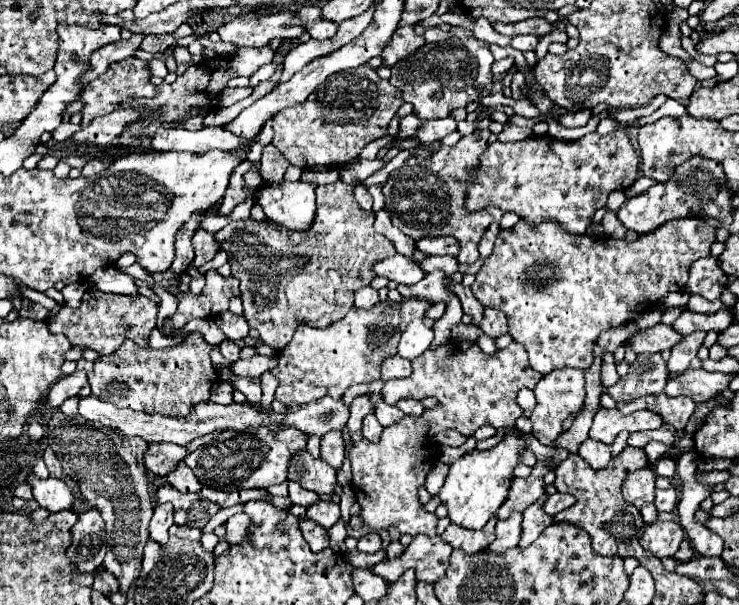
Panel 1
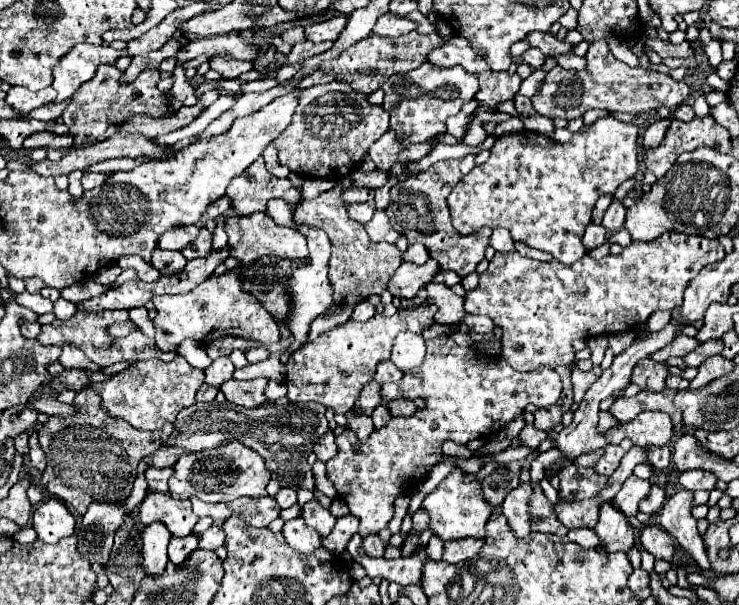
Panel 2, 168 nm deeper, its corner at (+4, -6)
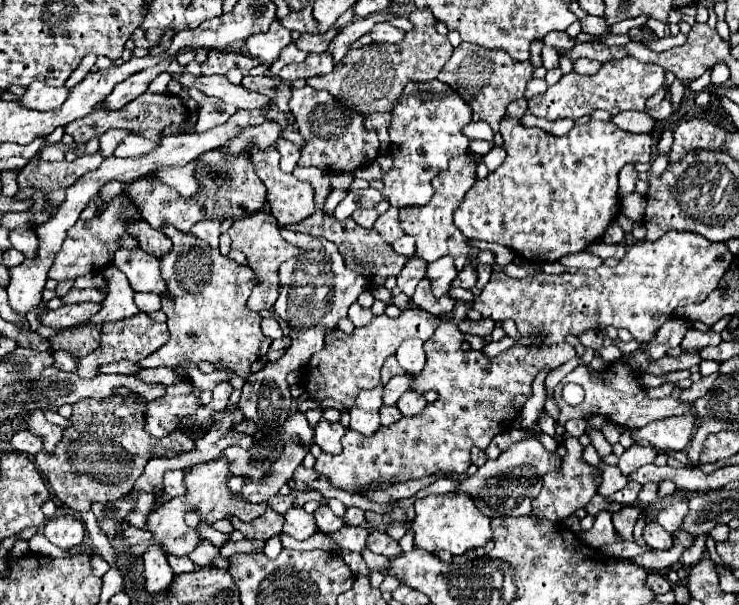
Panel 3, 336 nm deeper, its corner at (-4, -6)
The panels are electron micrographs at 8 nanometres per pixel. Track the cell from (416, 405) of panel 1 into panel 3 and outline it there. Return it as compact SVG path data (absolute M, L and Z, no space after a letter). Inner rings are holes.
M404 392L398 400L398 410L404 414L404 416L414 416L418 412L424 410L426 406L426 400L422 394L416 394L416 392Z

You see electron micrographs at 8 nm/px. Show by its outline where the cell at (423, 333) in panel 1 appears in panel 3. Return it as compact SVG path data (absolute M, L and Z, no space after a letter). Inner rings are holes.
M408 338L400 344L400 348L396 350L396 358L398 358L398 364L408 372L408 374L414 374L414 372L420 372L424 368L424 362L426 362L426 356L424 356L424 350L422 350L422 340L418 338Z

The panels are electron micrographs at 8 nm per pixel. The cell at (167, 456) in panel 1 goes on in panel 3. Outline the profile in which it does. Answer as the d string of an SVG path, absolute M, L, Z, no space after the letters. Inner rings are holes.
M168 470L164 474L164 492L168 494L166 498L174 498L174 496L182 496L186 492L186 486L182 482L184 474L180 470Z

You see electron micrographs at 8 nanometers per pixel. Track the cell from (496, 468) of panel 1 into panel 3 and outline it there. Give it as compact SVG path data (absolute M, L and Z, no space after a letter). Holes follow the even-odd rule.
M442 494L442 496L428 496L422 500L416 500L416 518L412 520L414 530L414 546L424 548L428 552L448 550L452 554L464 554L472 548L486 546L488 540L492 540L490 530L490 518L484 516L470 494Z

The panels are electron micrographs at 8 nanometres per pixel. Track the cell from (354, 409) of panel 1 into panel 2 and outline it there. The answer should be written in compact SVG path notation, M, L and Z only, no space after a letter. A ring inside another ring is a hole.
M376 380L368 382L366 388L362 388L362 394L360 394L360 398L356 400L356 406L354 406L354 408L360 408L360 412L364 412L366 416L370 416L372 410L382 404L380 388L382 388L382 386L380 386Z

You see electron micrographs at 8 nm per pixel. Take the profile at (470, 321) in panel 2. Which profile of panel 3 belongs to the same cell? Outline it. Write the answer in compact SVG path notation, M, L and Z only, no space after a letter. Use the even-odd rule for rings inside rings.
M462 320L458 324L460 332L470 332L470 334L476 334L476 336L488 336L492 330L494 330L494 320Z

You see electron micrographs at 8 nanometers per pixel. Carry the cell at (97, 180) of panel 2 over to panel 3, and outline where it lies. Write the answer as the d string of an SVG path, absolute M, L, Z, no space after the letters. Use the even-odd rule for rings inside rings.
M106 182L100 190L98 190L98 196L104 200L104 202L108 202L108 200L112 200L118 192L122 192L124 190L124 184L122 182Z

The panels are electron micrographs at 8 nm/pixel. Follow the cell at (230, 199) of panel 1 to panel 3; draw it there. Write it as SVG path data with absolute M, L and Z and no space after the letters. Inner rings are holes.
M268 148L266 152L250 152L250 160L252 160L254 172L266 186L266 202L280 226L298 224L306 216L310 216L310 212L314 212L314 190L310 188L310 182L302 182L302 180L294 178L292 174L284 174L278 166L278 150L276 148Z

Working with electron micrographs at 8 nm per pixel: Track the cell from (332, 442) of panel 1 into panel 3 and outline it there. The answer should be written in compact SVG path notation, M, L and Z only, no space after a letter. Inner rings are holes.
M320 420L314 428L316 432L316 444L322 448L322 452L326 454L338 454L342 452L342 446L340 446L340 438L344 436L344 426L340 422L326 422L326 420Z

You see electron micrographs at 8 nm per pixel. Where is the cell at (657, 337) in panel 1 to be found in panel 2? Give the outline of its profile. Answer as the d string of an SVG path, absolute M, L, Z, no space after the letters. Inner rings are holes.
M680 334L680 336L676 336L666 348L654 352L650 358L656 360L656 362L666 362L666 360L672 358L672 356L686 356L686 354L692 352L698 344L700 344L700 342L698 342L696 338L688 338L688 336Z

